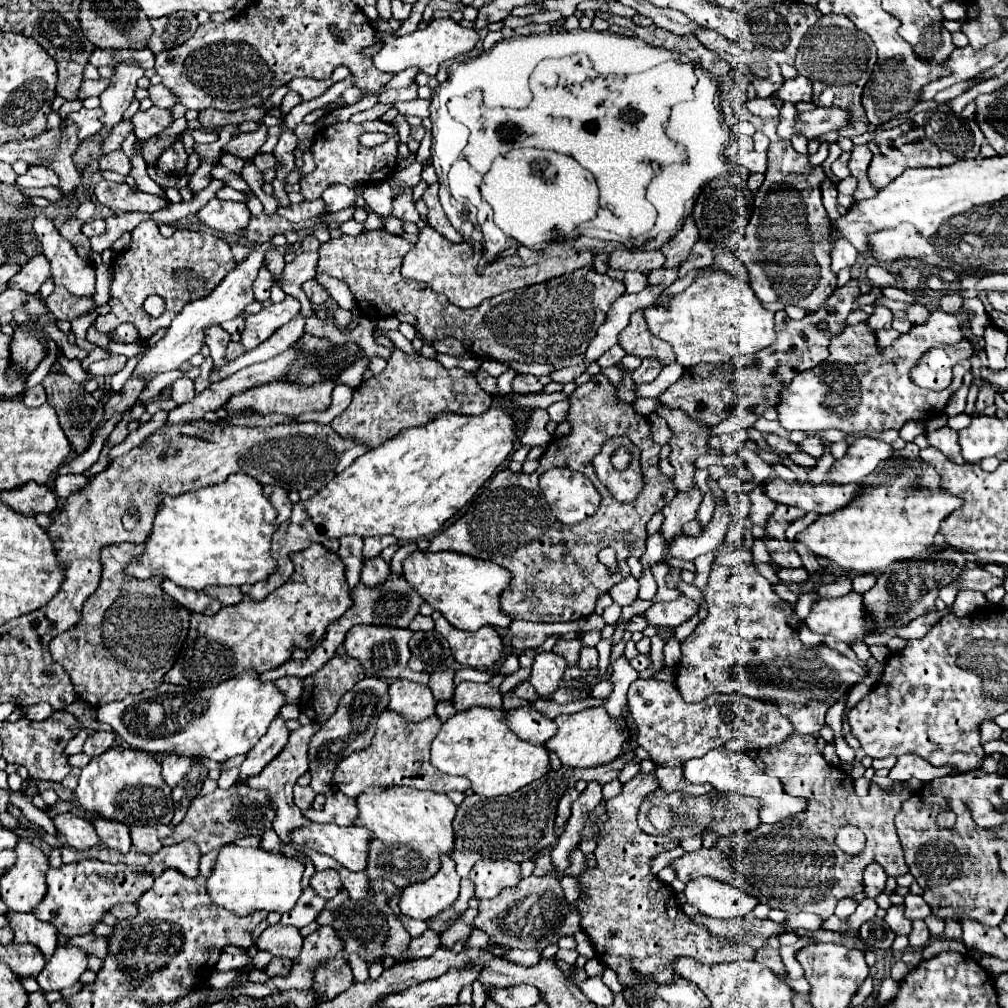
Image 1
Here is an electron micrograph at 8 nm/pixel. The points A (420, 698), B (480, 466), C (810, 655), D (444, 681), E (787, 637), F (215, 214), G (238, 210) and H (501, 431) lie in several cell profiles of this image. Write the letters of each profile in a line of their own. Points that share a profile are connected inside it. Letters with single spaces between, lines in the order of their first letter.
A
B H
C E
D
F G

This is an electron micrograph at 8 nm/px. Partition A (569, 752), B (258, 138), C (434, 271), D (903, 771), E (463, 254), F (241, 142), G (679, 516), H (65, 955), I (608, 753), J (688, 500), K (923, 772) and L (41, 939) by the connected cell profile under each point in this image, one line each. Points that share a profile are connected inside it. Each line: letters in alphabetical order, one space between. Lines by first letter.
A I
B F
C E
D K
G J
H
L

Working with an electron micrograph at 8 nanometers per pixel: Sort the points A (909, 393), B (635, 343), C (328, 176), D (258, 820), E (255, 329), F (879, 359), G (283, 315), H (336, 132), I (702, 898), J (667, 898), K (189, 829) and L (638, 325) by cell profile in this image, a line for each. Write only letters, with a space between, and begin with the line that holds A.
A F
B L
C H
D K
E G
I
J

